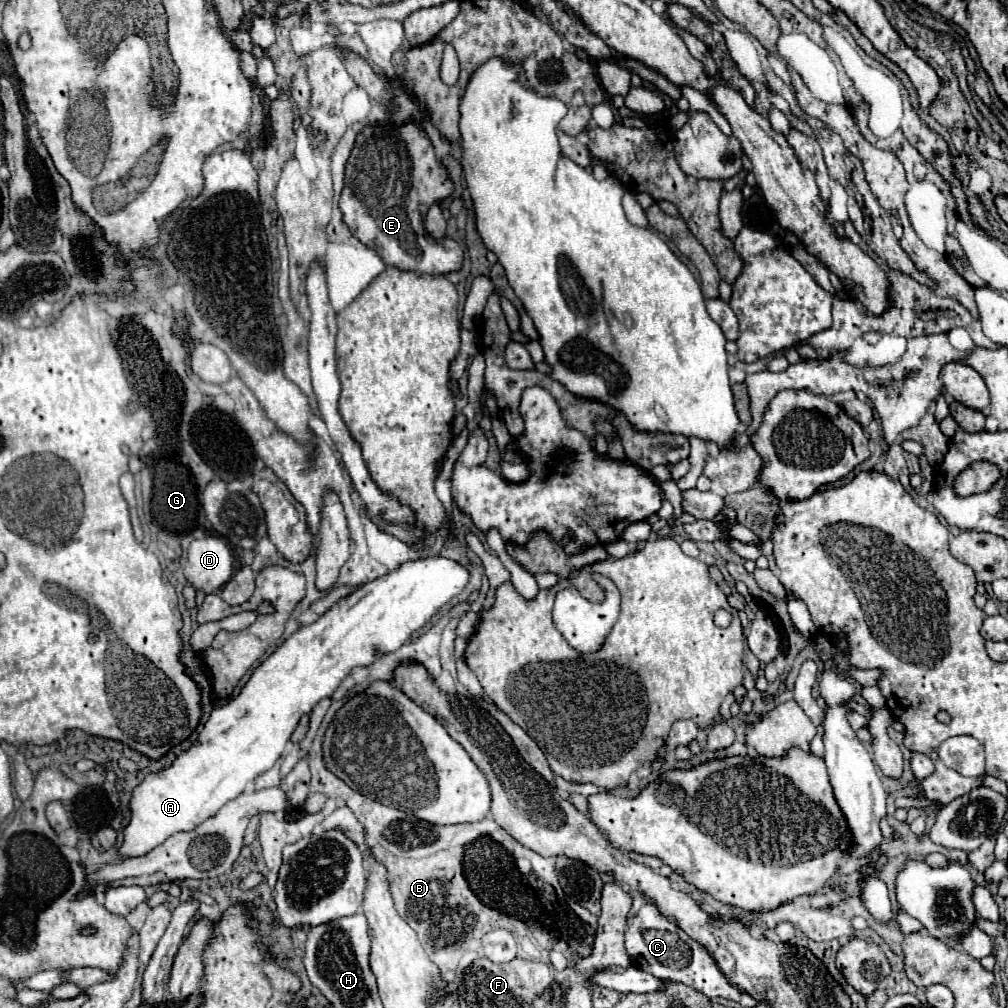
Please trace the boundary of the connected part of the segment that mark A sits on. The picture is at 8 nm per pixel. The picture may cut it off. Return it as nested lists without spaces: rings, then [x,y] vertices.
[[[422,558],[422,560],[406,562],[406,564],[402,564],[400,568],[392,570],[390,574],[386,574],[386,576],[382,576],[382,578],[376,578],[376,580],[366,582],[364,586],[360,586],[360,588],[358,588],[356,592],[352,592],[348,598],[340,600],[336,606],[332,606],[328,612],[324,612],[314,624],[304,626],[302,630],[296,630],[280,648],[274,650],[274,654],[270,654],[270,656],[254,670],[254,674],[250,676],[250,680],[246,682],[246,686],[242,688],[242,692],[240,692],[236,698],[232,698],[228,704],[224,704],[224,706],[220,706],[220,708],[214,708],[214,712],[210,714],[210,718],[208,718],[208,722],[206,722],[206,726],[204,726],[204,730],[202,730],[202,734],[200,734],[200,738],[198,738],[198,742],[196,742],[194,746],[190,746],[182,756],[178,756],[176,762],[174,762],[170,768],[162,770],[160,774],[150,774],[148,778],[144,778],[144,782],[142,782],[140,786],[136,786],[134,798],[132,798],[132,802],[130,802],[130,806],[132,806],[132,820],[130,820],[130,824],[128,824],[126,830],[124,830],[124,844],[120,846],[120,854],[122,854],[122,856],[128,856],[128,858],[148,854],[152,848],[156,848],[158,844],[162,844],[162,842],[164,842],[166,838],[170,838],[172,834],[182,832],[182,830],[194,830],[200,822],[204,822],[206,818],[214,816],[226,802],[230,802],[232,798],[240,796],[240,794],[244,792],[244,788],[246,788],[248,782],[252,782],[258,774],[270,770],[270,768],[280,760],[280,756],[282,756],[282,752],[284,752],[284,746],[286,746],[286,742],[290,740],[290,736],[292,736],[292,732],[294,732],[294,728],[296,728],[296,724],[298,724],[298,720],[300,720],[302,714],[310,714],[312,708],[314,708],[322,698],[332,696],[332,692],[334,692],[334,690],[338,688],[338,684],[350,674],[350,670],[352,670],[354,666],[368,666],[368,664],[372,664],[372,662],[376,660],[376,652],[392,652],[392,650],[400,648],[400,646],[402,646],[416,630],[420,630],[444,604],[448,604],[450,598],[454,598],[454,596],[466,586],[466,582],[468,582],[468,570],[462,568],[462,566],[458,566],[458,564],[452,562],[452,560],[446,560],[446,558]]]

